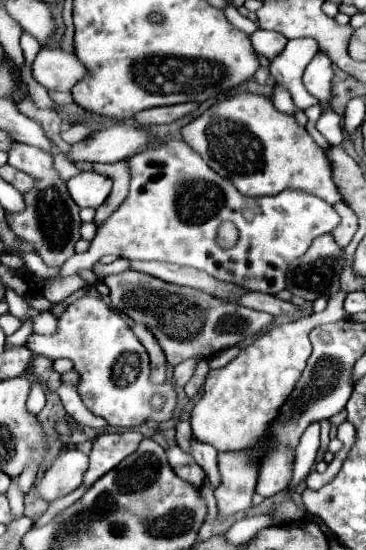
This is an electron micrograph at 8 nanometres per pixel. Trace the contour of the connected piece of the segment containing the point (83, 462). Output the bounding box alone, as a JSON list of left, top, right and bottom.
[37,449,89,503]

